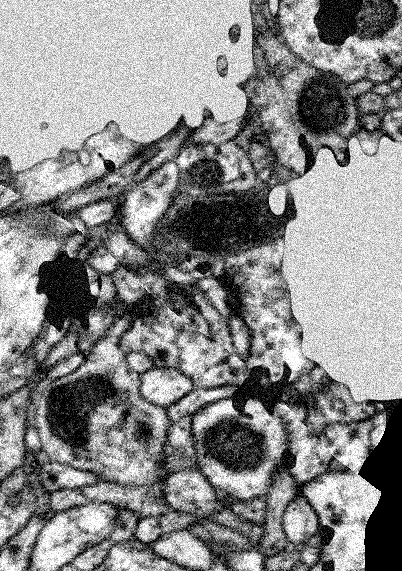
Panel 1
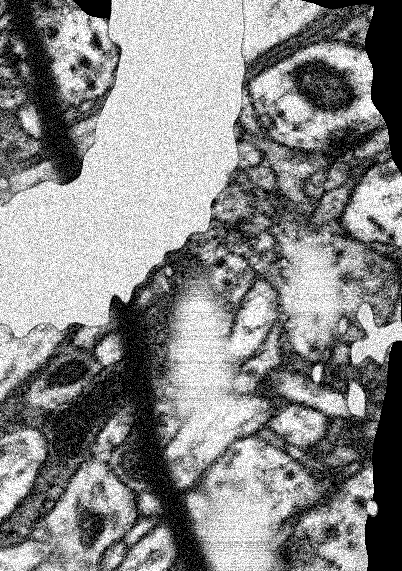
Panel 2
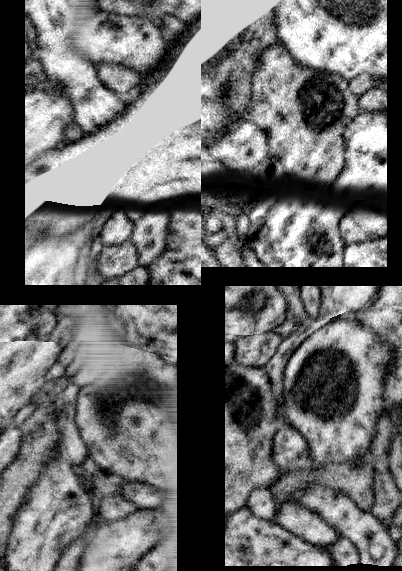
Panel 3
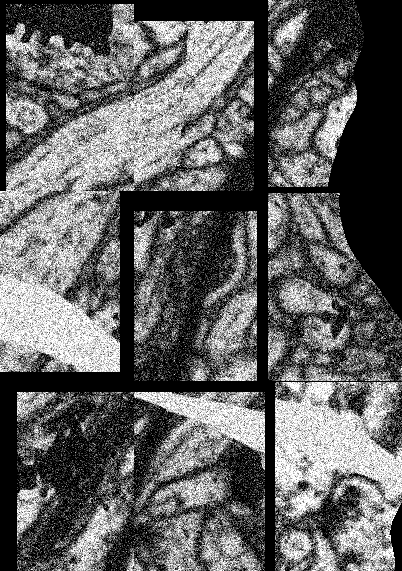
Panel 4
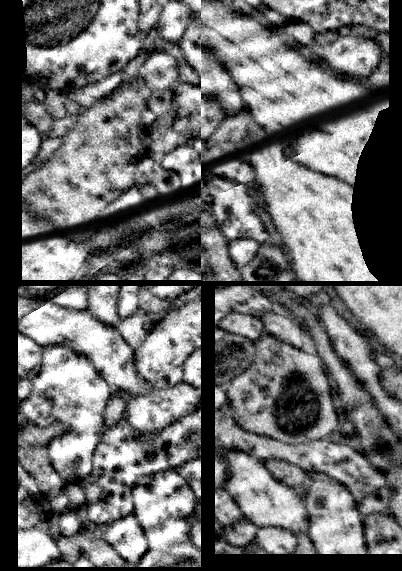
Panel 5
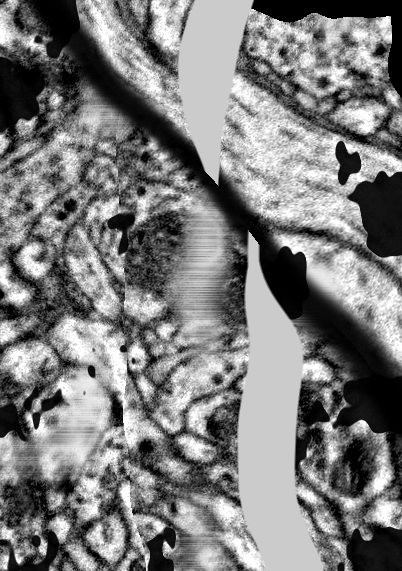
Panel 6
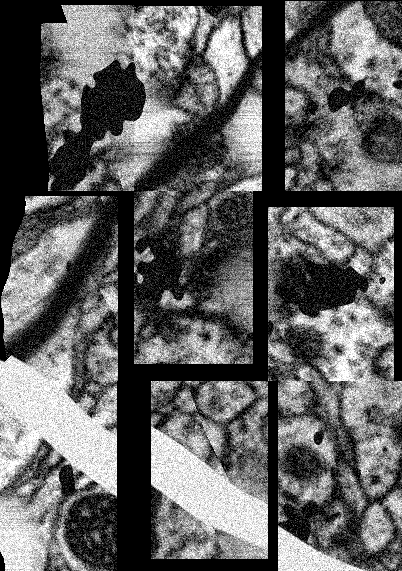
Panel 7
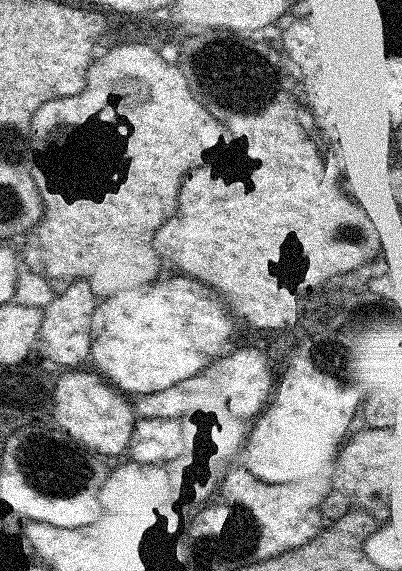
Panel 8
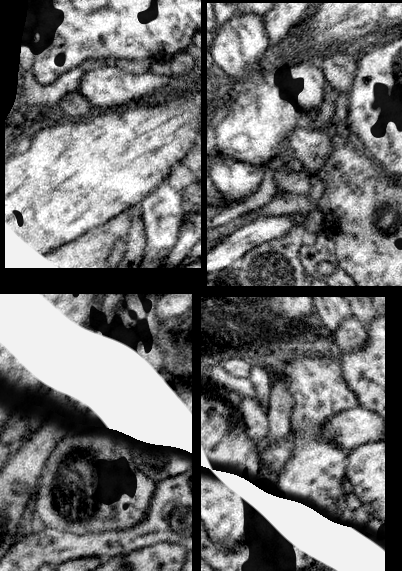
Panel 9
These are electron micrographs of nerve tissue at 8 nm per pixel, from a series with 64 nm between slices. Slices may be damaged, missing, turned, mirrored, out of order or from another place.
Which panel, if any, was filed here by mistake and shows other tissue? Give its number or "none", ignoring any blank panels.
8

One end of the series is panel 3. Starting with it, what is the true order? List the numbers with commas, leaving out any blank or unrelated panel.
3, 1, 7, 9, 5, 6, 2, 4

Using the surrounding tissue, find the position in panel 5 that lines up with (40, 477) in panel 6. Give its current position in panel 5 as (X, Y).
(46, 469)

